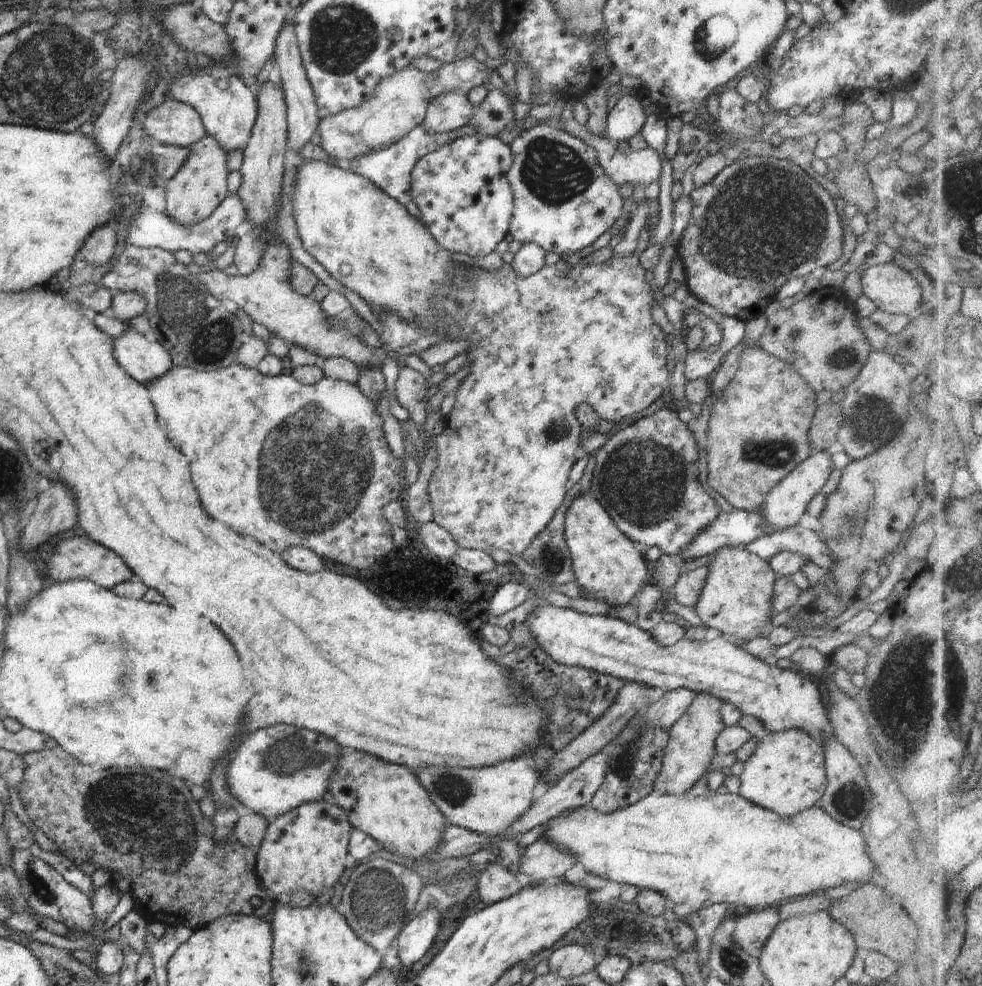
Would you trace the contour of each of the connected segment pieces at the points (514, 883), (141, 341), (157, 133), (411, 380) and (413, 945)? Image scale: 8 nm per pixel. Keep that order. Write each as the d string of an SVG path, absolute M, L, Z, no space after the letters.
M488 863L477 876L478 896L486 906L510 898L523 888L516 875L499 864Z
M129 327L120 338L112 340L112 354L128 376L142 385L162 378L173 366L170 356L157 341L148 341Z
M169 97L146 113L142 130L155 143L176 148L188 148L207 134L192 106Z
M404 366L398 372L396 380L396 400L408 411L410 418L416 423L419 431L430 424L427 410L427 376Z
M425 910L418 916L412 916L395 941L403 966L410 968L428 952L439 933L440 921L442 913L437 910Z

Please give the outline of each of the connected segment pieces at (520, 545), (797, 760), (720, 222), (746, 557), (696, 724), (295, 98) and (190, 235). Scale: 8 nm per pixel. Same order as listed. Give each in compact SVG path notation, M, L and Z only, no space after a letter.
M304 159L303 164L296 167L296 180L294 180L294 192L292 192L292 218L304 250L332 278L352 292L356 292L368 304L374 316L378 316L378 312L384 308L386 312L394 312L400 320L410 322L423 331L429 332L435 329L440 335L443 334L443 339L437 342L438 345L459 338L468 340L465 350L468 355L465 365L467 363L470 365L468 376L462 380L459 389L455 390L456 402L445 418L444 431L433 437L432 442L435 444L439 458L427 486L433 520L444 527L463 549L480 549L488 554L493 549L500 549L508 552L509 556L520 555L530 546L532 539L548 526L567 495L566 482L580 456L582 427L575 416L579 405L588 404L601 420L619 422L622 418L630 418L632 414L638 414L651 406L662 396L664 390L671 386L672 374L666 369L666 334L652 318L651 306L655 302L652 297L652 288L644 277L646 270L634 253L619 258L612 256L602 264L591 261L590 264L578 263L575 267L570 267L566 261L560 259L555 264L545 264L536 271L536 274L527 277L517 275L508 263L504 263L499 270L492 272L480 267L459 264L452 259L452 253L449 250L434 240L420 220L411 216L405 206L396 202L394 198L390 198L384 190L380 190L376 184L349 171L343 165L334 166L321 160Z
M790 729L770 733L759 740L757 748L745 762L740 777L739 793L752 804L791 817L818 806L826 792L825 748L806 731Z
M757 156L730 162L710 182L704 184L704 186L696 187L690 193L689 199L692 203L691 217L678 242L676 242L675 249L677 256L681 258L685 266L686 285L690 292L700 301L714 306L720 314L735 316L744 321L758 318L764 315L766 307L776 299L776 293L785 282L796 278L796 276L806 278L819 273L828 264L836 262L842 254L842 216L836 210L834 199L821 187L820 182L789 160Z
M743 546L724 547L713 554L713 559L708 564L709 577L704 583L702 594L696 603L695 611L700 617L703 626L706 628L716 628L724 636L733 636L732 640L741 643L747 643L761 635L767 636L764 632L766 625L772 620L772 597L774 592L774 583L777 574L772 567L759 556L748 552Z
M697 693L688 710L669 728L661 771L653 784L653 790L663 795L684 795L704 774L714 758L716 739L724 730L725 724L721 717L722 707L726 706L719 698L706 693Z
M286 22L278 34L275 44L276 59L276 78L280 83L282 92L284 92L284 102L287 108L287 124L289 136L287 137L287 148L290 148L294 154L299 154L300 150L311 141L311 137L317 132L320 116L318 116L318 104L314 90L308 81L304 64L300 56L296 36L294 34L293 24Z
M234 193L218 206L218 209L198 224L194 226L182 226L176 224L174 218L168 218L166 212L154 210L149 206L142 206L142 210L137 212L135 218L130 220L130 228L126 236L128 247L136 246L142 248L162 248L174 253L175 251L187 251L194 254L209 254L219 242L232 240L236 236L236 228L246 222L245 210L242 200Z

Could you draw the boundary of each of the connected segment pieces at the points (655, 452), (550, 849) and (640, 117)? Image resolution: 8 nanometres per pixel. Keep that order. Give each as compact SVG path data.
M658 410L658 412L626 426L624 430L617 431L613 438L609 440L602 448L598 449L595 453L595 468L593 471L592 484L590 486L589 493L604 507L604 510L610 515L610 518L615 522L618 530L627 536L630 540L638 543L642 548L648 548L650 546L658 546L662 550L664 555L671 555L675 559L678 555L682 555L688 548L688 545L711 525L722 514L722 510L718 502L710 496L708 491L702 487L699 476L699 446L697 445L696 438L692 432L692 428L689 425L684 424L682 420L679 420L676 410Z
M540 838L525 849L519 864L520 873L524 873L531 878L532 883L528 886L536 886L562 879L564 873L568 872L568 869L572 868L576 862L565 852L565 850L559 851L553 847L551 841L546 841L544 838Z
M634 94L620 97L607 114L605 138L614 144L628 142L632 136L641 132L646 119L644 106Z

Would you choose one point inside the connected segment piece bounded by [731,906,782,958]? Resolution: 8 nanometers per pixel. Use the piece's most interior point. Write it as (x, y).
(751, 931)

